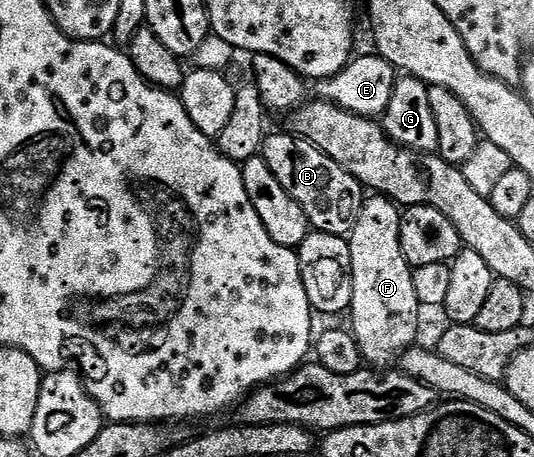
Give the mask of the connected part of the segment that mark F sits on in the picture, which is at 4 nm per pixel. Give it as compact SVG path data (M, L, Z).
M372 193L365 198L362 213L358 213L358 221L352 234L347 236L352 258L352 324L350 330L356 336L360 351L364 355L365 364L376 369L384 369L401 358L409 347L417 342L416 334L420 331L420 314L422 308L418 301L418 293L414 293L412 268L402 253L400 244L400 220L402 211L386 195Z

